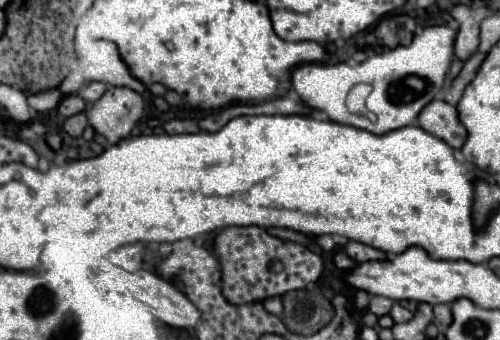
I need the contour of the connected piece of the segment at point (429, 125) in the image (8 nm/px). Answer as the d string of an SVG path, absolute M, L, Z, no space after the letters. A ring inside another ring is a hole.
M431 101L417 117L423 131L445 141L453 149L461 149L467 139L467 129L459 121L459 113L447 101Z

